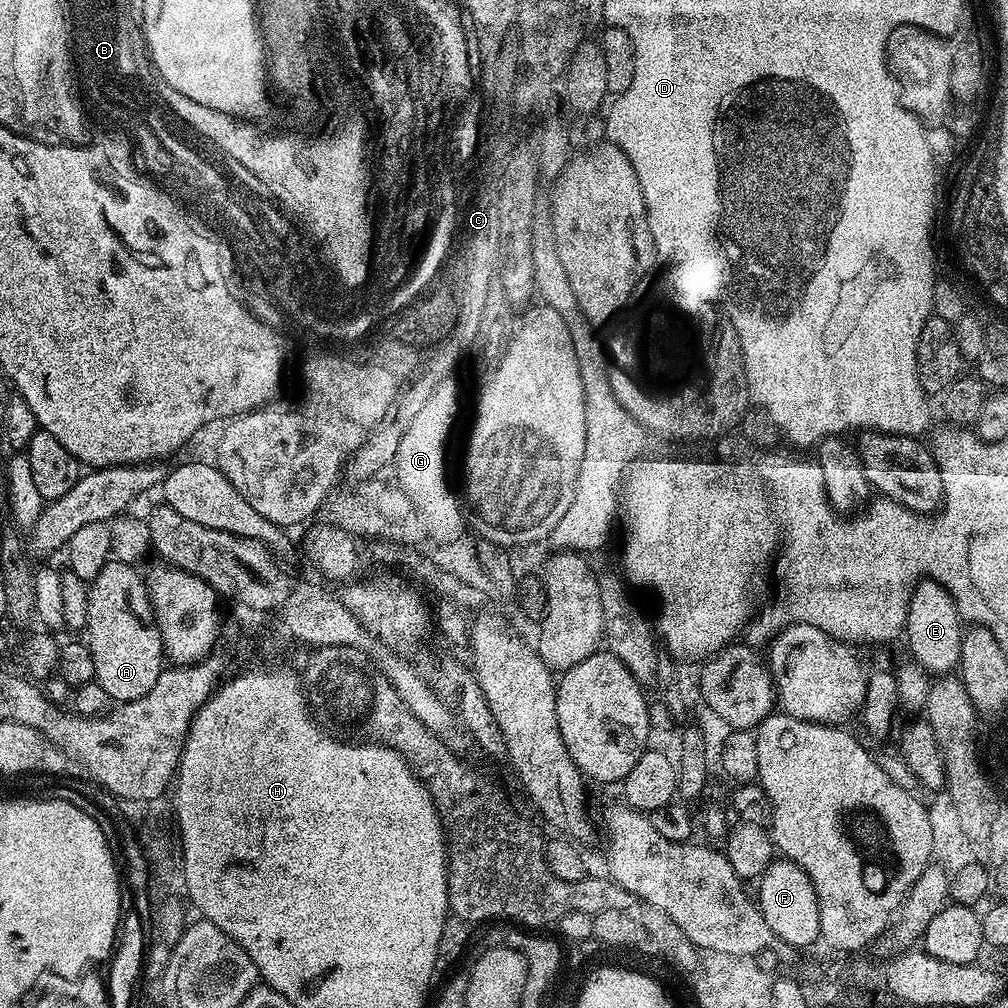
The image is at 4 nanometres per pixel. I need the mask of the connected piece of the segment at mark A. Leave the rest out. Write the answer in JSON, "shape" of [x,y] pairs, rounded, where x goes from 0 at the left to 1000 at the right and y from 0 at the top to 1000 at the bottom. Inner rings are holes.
{"shape":[[[108,555],[87,579],[85,638],[93,653],[94,677],[111,696],[136,694],[149,688],[149,681],[157,677],[165,662],[159,626],[140,595],[146,592],[147,581],[144,572],[140,568],[138,571],[133,563],[119,555]]]}

